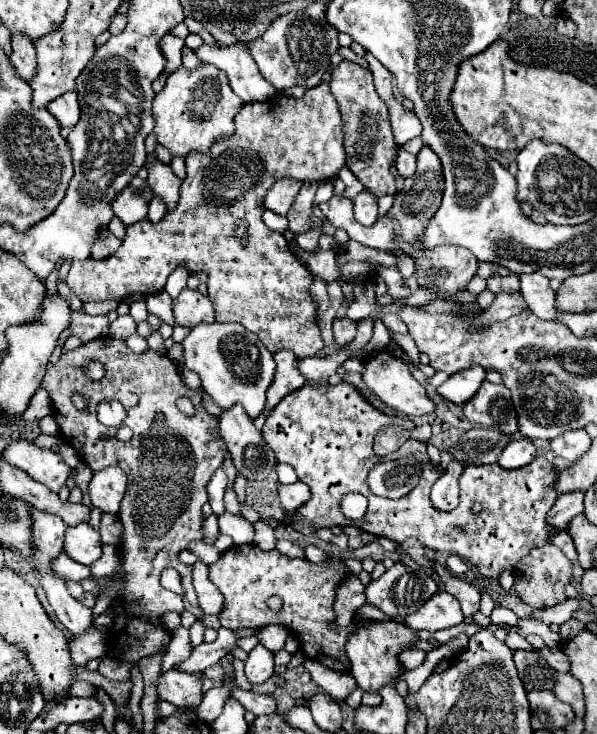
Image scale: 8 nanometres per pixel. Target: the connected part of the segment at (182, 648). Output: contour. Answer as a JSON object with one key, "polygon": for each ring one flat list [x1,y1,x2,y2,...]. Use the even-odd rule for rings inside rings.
{"polygon":[[177,626,171,632,171,642,169,642,169,652,163,658,163,670,169,670,175,662,185,660,187,654,191,654,191,644,189,644,189,630,183,626]]}

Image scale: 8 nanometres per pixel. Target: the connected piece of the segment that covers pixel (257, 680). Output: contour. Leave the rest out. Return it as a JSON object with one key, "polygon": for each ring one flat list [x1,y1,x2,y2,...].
{"polygon":[[255,646,245,660,245,676,251,684,263,684,273,674,273,654,263,646]]}

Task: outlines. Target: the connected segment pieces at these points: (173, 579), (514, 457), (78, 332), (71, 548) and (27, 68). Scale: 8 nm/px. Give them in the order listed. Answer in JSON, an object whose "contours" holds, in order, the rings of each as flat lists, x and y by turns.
{"contours":[[[165,570,161,574,161,586,175,592,175,594,181,594,183,596,183,588,181,588,181,578,175,570]],[[513,440,509,442,501,456,499,456,499,466,505,468,505,470,515,470,515,468,521,468,521,466,527,466,533,458,535,458,535,446,531,444,531,440]],[[71,312,71,322,67,326,71,336,77,336,81,344,99,338,101,334,109,332,109,320,105,316,89,316,85,312]],[[89,524,67,528,65,534,65,552,79,564,93,566,103,556,101,550,101,536]],[[11,34,11,48,13,48,11,62,17,74,23,80,31,80,31,76,35,74,35,50,31,40,23,34]]]}

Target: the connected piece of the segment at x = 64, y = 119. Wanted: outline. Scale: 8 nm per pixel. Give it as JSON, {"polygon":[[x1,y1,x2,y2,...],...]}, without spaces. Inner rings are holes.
{"polygon":[[63,94,63,98,55,98,55,102,49,102,47,110,55,114,55,120,59,122,61,128,73,128,75,122,79,120,79,104,77,104,77,94]]}

